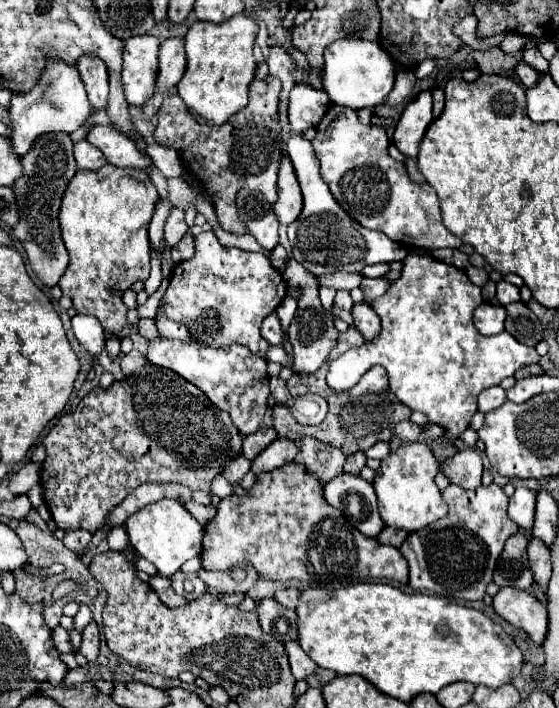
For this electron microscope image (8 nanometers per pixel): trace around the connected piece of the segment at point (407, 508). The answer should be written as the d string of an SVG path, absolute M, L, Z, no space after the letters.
M407 442L397 448L397 452L389 454L381 462L381 470L377 472L373 486L377 492L379 514L385 526L395 526L397 530L417 532L435 520L447 514L447 504L441 498L441 490L435 484L437 460L433 452L423 442Z

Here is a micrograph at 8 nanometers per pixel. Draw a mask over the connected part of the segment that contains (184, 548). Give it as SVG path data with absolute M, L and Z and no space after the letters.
M159 500L137 510L127 518L125 530L137 554L149 560L157 568L157 574L165 578L171 578L189 558L201 554L203 526L177 500Z

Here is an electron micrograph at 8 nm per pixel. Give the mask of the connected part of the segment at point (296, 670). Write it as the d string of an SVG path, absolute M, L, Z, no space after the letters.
M293 640L293 642L287 642L285 644L287 648L287 656L289 656L289 664L291 664L291 672L297 680L305 680L309 674L313 674L313 670L317 668L317 664L301 650L299 642Z

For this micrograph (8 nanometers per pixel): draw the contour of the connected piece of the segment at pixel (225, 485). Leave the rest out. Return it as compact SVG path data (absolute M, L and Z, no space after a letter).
M217 476L213 480L213 494L217 494L219 498L227 498L229 494L233 494L233 488L231 488L231 484L223 476Z

